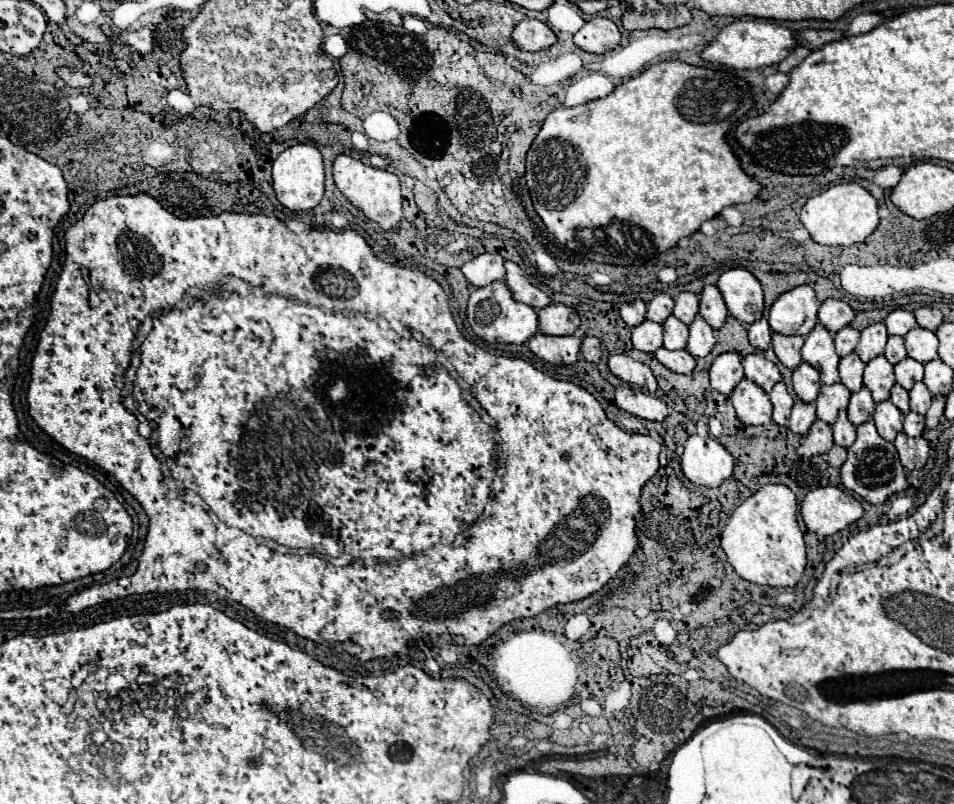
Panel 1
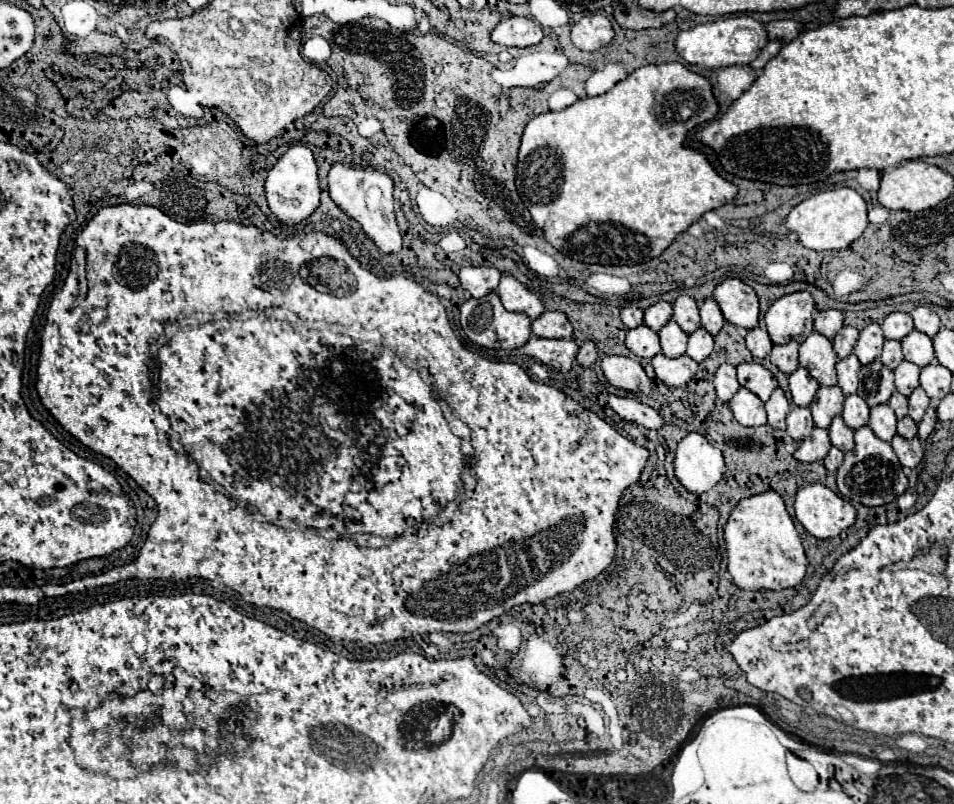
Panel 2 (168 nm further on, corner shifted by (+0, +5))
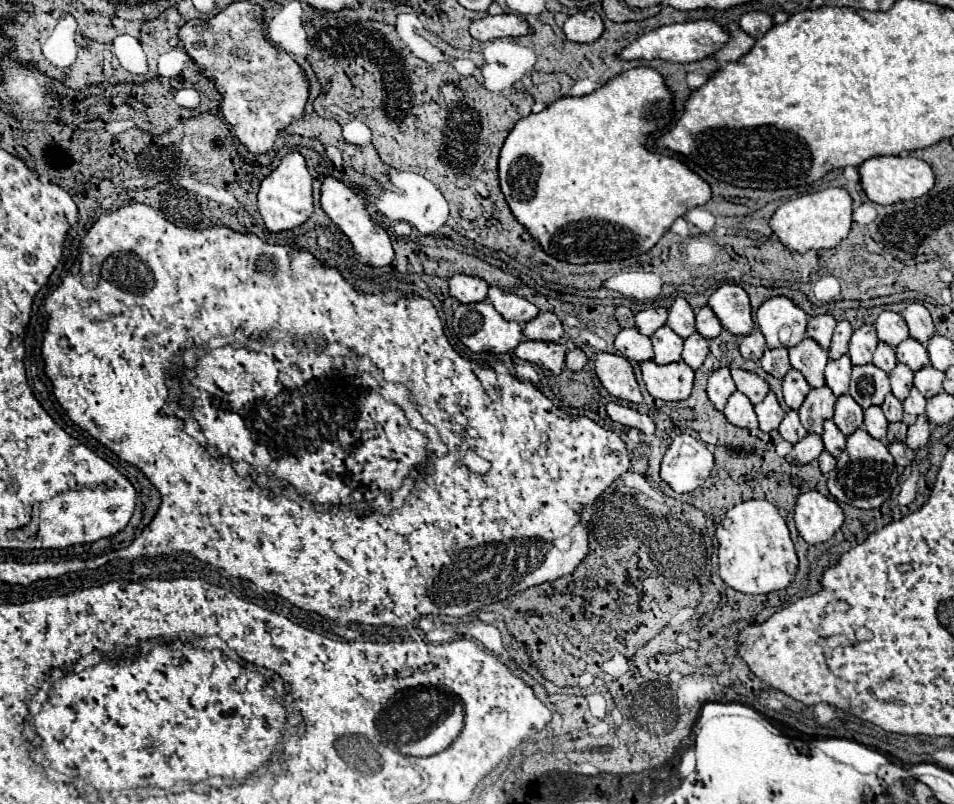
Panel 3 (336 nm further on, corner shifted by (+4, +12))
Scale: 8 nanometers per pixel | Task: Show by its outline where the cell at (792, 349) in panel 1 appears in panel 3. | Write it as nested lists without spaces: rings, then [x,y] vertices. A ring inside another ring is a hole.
[[[767,348],[761,358],[761,368],[775,378],[783,378],[791,370],[787,348],[773,348],[773,350]]]

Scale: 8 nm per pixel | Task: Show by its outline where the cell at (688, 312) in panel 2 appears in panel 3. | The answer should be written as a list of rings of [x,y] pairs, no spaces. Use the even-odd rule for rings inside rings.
[[[677,296],[667,318],[667,326],[677,332],[681,338],[687,338],[695,332],[695,314],[689,302],[683,296]]]

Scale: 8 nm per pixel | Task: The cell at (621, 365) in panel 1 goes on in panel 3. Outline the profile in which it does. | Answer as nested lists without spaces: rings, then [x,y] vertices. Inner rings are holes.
[[[599,352],[595,356],[595,372],[601,380],[601,384],[619,400],[627,400],[633,404],[641,404],[643,396],[639,390],[639,384],[635,380],[633,366],[625,356],[619,354],[607,354]]]

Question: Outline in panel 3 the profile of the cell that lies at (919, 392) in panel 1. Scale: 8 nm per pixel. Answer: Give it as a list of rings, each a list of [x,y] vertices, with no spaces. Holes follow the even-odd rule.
[[[913,388],[911,394],[903,400],[903,410],[905,410],[903,422],[905,422],[905,424],[913,424],[913,422],[917,420],[917,416],[925,412],[925,404],[927,404],[925,396],[923,396],[917,388]]]

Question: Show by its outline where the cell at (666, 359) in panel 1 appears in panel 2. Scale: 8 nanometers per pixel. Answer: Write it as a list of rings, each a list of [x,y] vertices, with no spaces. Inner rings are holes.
[[[659,353],[651,359],[651,365],[657,379],[667,387],[685,387],[697,373],[697,363],[687,355],[667,359],[663,353]]]

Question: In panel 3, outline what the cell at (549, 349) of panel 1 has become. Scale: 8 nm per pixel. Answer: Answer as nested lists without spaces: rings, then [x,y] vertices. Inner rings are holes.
[[[523,340],[515,354],[521,360],[533,362],[541,366],[543,370],[549,370],[551,374],[559,374],[565,364],[565,350],[567,346],[563,342],[539,342],[539,340]]]

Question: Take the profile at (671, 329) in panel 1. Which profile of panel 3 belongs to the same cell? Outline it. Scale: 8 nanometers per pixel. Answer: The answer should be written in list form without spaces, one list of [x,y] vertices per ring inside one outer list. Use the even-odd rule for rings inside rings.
[[[661,326],[653,336],[653,350],[655,356],[653,360],[657,364],[669,364],[669,362],[677,362],[681,360],[681,350],[683,350],[683,338],[679,334],[675,334],[669,326]]]

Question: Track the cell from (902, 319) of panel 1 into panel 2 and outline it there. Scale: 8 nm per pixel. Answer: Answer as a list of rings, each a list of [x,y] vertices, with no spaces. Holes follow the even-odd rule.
[[[889,313],[883,321],[883,335],[885,339],[901,341],[905,335],[913,331],[913,319],[907,313]]]

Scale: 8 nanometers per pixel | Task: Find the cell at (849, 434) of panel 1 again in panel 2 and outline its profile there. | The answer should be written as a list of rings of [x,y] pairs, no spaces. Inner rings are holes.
[[[841,417],[833,419],[833,423],[829,427],[829,437],[831,437],[831,443],[843,453],[853,449],[853,431],[843,423]]]

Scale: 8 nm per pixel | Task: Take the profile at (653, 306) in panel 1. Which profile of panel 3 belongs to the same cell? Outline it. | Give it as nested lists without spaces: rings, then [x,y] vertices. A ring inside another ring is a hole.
[[[647,308],[635,316],[637,328],[645,336],[651,336],[657,328],[661,328],[665,324],[665,320],[667,320],[667,308]]]

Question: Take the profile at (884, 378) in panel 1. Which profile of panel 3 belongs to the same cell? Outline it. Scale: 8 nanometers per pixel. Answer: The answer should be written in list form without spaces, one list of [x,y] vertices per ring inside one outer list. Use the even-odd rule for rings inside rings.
[[[873,364],[853,366],[851,374],[851,396],[865,410],[873,404],[883,404],[887,392],[891,392],[889,376]]]

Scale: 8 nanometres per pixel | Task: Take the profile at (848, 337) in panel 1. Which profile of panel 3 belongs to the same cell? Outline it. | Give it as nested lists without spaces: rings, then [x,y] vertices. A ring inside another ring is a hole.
[[[839,322],[837,328],[835,328],[835,334],[833,334],[833,342],[831,342],[831,348],[829,348],[829,356],[833,360],[837,360],[839,356],[847,354],[847,348],[849,348],[849,340],[851,340],[851,334],[853,334],[853,328],[849,322]]]

